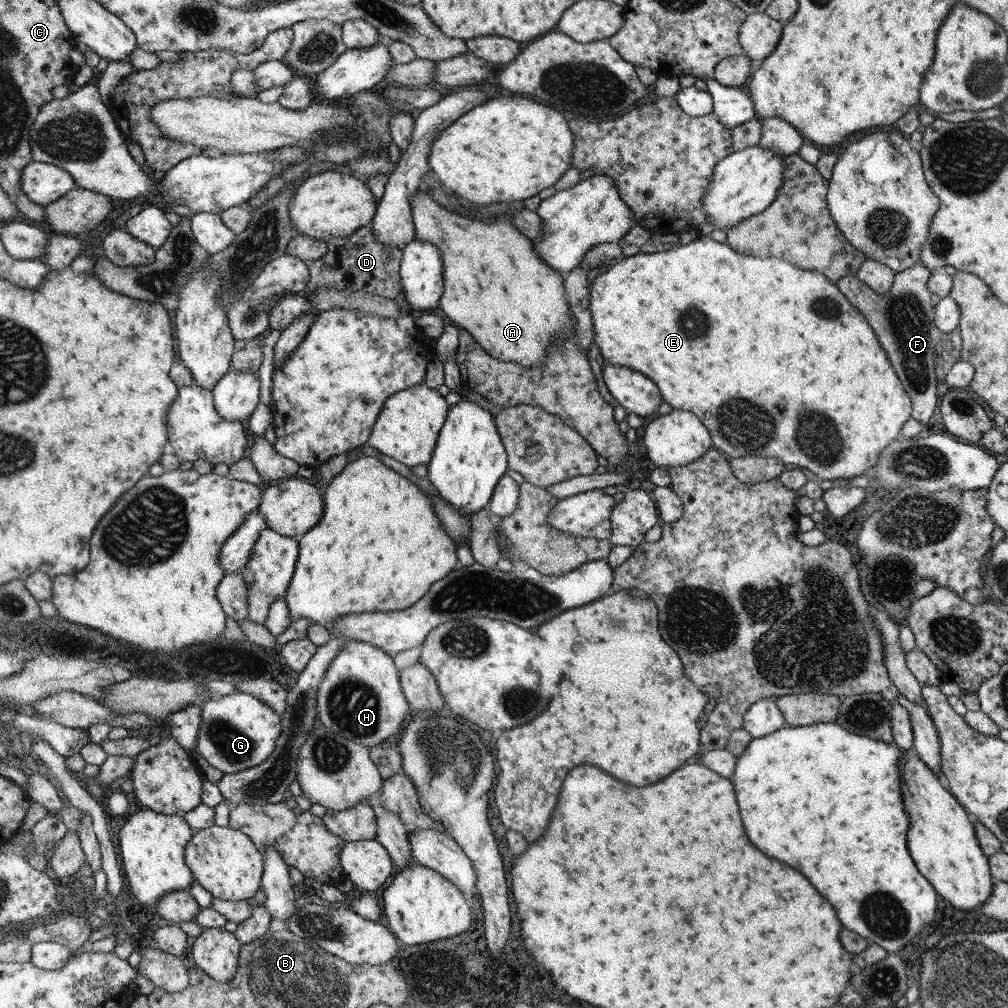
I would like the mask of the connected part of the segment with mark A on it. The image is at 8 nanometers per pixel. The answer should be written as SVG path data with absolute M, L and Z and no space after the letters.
M421 188L410 200L415 238L434 244L442 256L444 288L438 312L446 321L466 330L490 357L527 368L542 366L546 362L546 350L554 340L566 340L570 334L575 334L578 322L570 310L570 302L565 300L565 277L544 264L532 242L516 230L512 210L498 214L492 222L482 222L468 219L468 214L448 210Z

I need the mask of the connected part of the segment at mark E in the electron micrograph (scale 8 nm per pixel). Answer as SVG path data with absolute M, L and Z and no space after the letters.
M710 235L698 236L686 246L672 246L669 251L653 254L640 252L636 256L622 258L618 264L611 267L595 278L589 290L588 309L594 326L593 342L605 363L630 368L650 378L660 388L666 404L674 410L692 412L706 426L713 447L721 451L726 458L749 455L776 458L784 465L794 464L805 472L809 470L820 481L854 479L871 471L880 458L880 452L887 448L892 440L900 437L902 426L911 418L910 396L878 342L876 332L872 331L872 326L868 324L864 314L840 293L837 284L829 282L819 271L801 270L786 260L774 257L762 259L743 256L732 250L727 243L716 242Z

